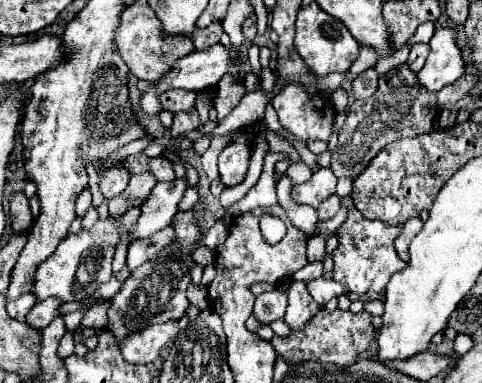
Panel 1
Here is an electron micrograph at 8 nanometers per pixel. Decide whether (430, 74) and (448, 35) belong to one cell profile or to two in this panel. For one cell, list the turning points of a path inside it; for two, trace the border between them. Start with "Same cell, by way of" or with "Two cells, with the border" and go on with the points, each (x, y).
Same cell, by way of (442, 58)

